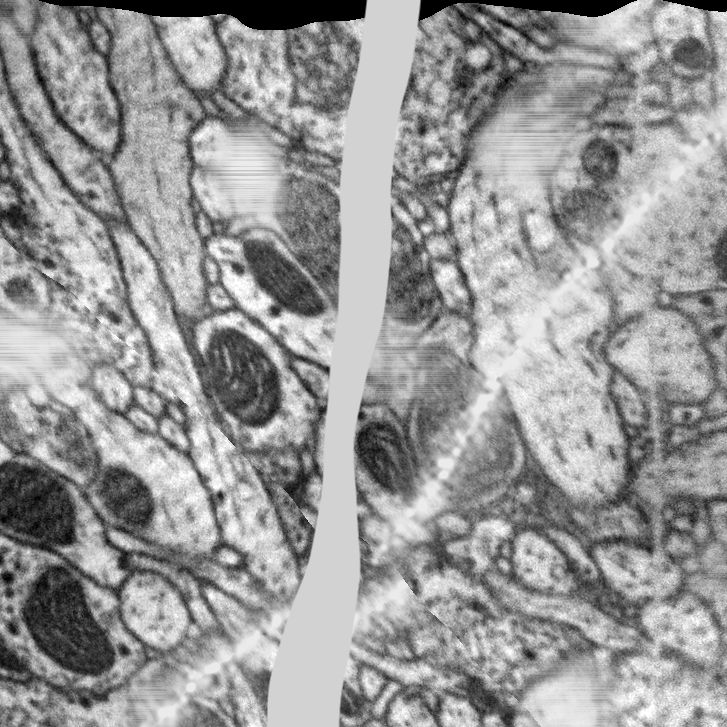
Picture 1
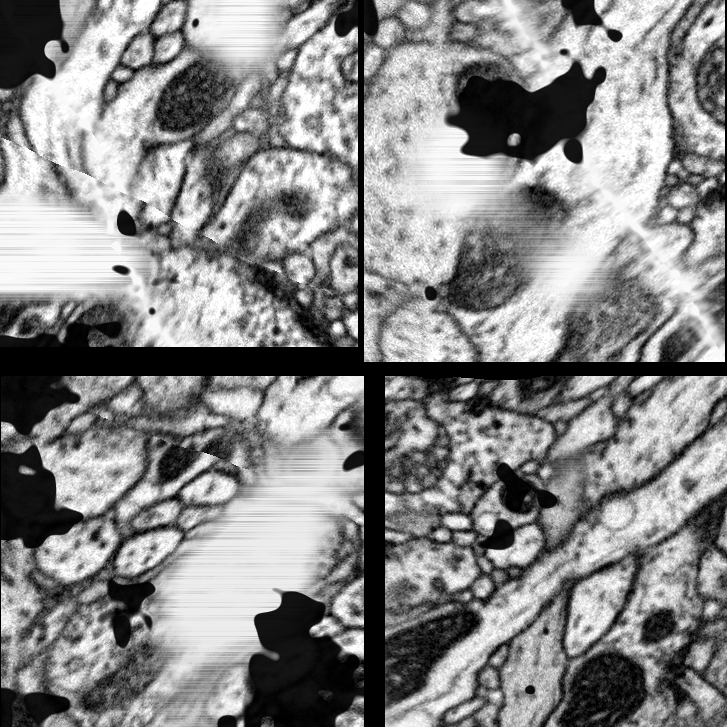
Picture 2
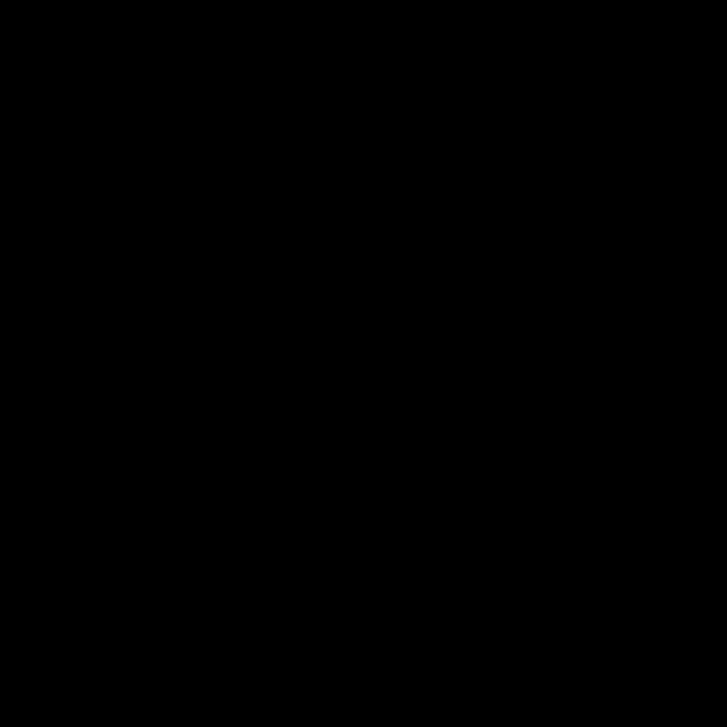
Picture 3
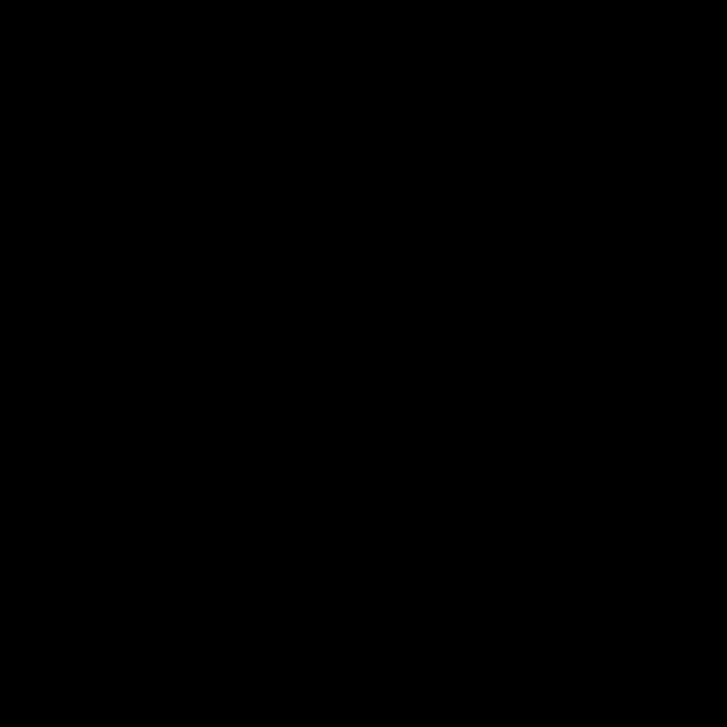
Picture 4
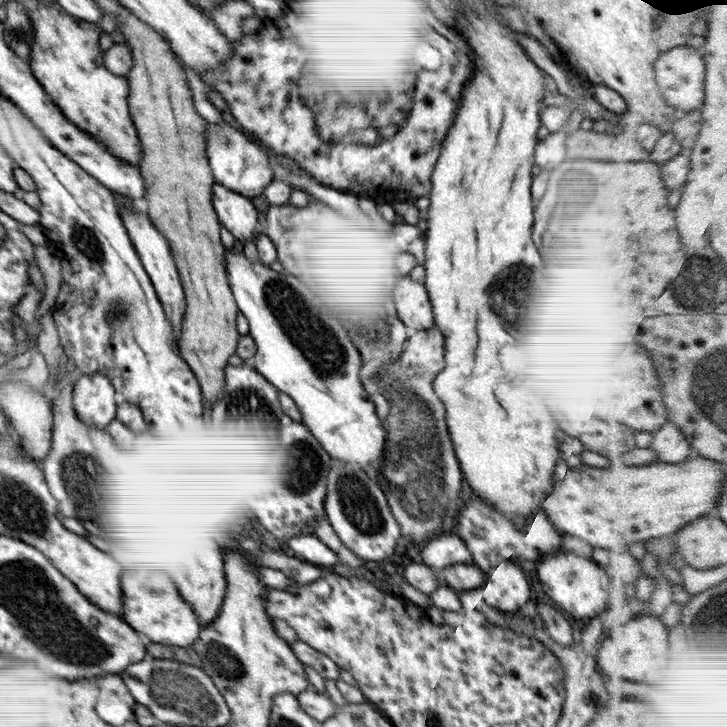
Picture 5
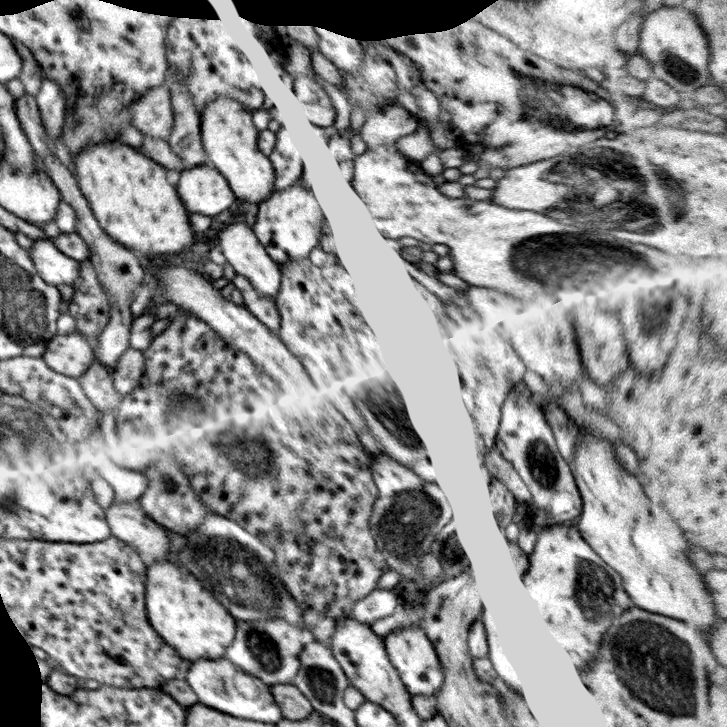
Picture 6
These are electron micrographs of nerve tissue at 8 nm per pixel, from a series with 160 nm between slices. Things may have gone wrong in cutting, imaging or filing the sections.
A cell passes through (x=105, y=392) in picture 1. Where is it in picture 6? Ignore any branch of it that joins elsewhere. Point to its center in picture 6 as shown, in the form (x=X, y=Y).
(x=69, y=354)

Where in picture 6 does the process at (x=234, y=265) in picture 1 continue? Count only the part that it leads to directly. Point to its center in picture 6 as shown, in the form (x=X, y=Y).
(x=288, y=224)

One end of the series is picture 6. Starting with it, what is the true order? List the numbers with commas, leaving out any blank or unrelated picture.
6, 1, 5, 2

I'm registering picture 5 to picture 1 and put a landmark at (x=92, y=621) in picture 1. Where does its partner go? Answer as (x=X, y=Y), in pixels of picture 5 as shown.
(x=82, y=619)

